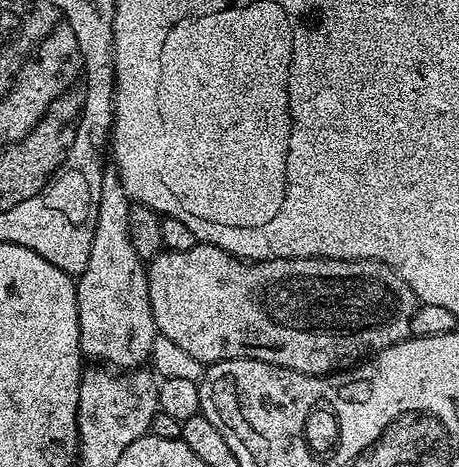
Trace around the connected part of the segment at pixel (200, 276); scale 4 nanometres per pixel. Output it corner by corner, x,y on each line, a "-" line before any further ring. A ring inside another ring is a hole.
199,244
195,248
187,248
187,252
175,252
164,249
160,254
148,259
149,299
151,312
157,325
157,333
162,338
171,340
178,348
183,348
187,356
199,360
202,364
225,362
229,358
250,358
263,360
267,364
275,364
283,368
291,368
304,374
335,374
348,370
362,360
378,354
380,350
391,348
391,344
399,344
410,337
411,320
419,305
415,292
403,280
403,276
395,273
390,266
371,260
331,260
330,258
280,258
279,260
263,260
262,262
246,262
244,258
236,258
223,252
218,246

